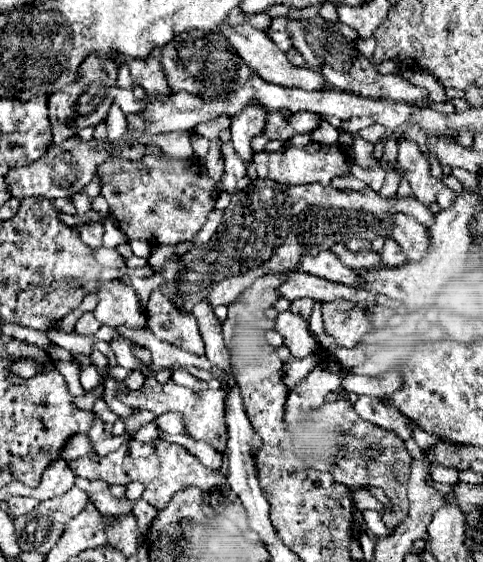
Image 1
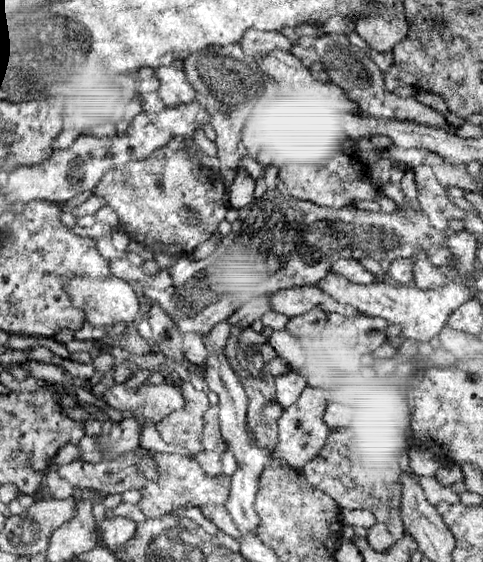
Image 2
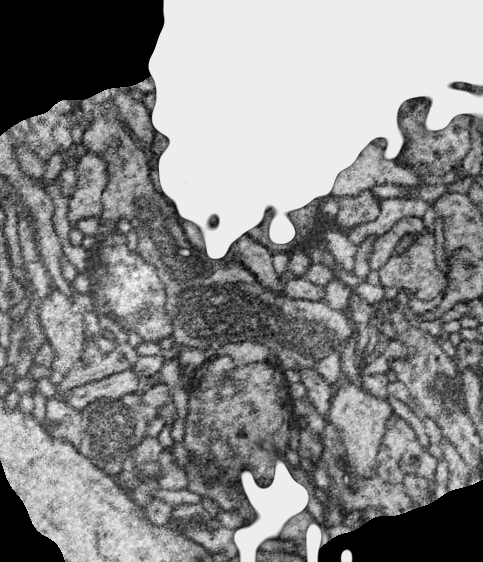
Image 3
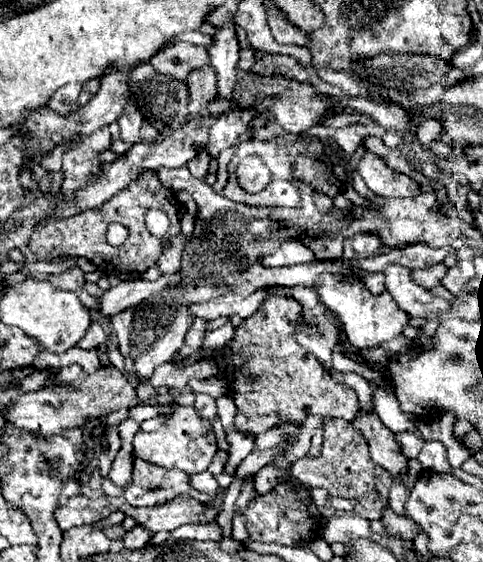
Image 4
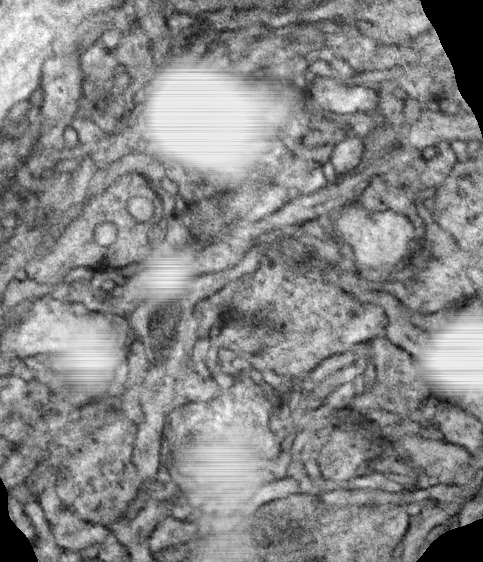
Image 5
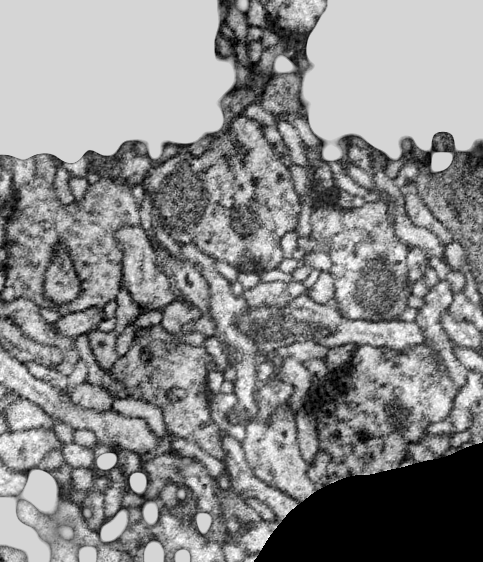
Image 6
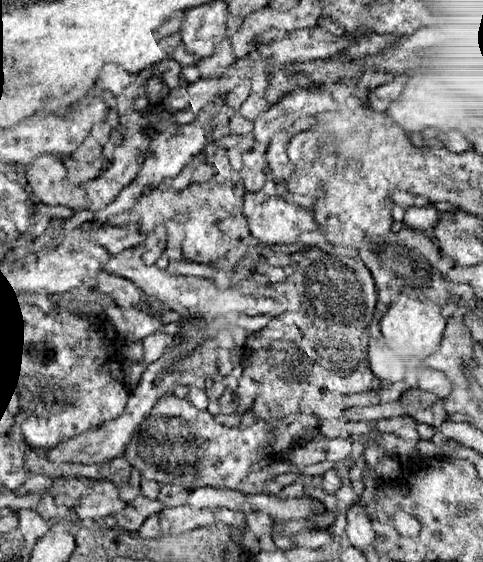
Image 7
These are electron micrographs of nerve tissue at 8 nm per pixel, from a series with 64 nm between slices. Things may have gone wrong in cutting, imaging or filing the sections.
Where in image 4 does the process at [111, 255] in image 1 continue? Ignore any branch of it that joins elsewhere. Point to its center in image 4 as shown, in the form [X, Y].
[130, 293]

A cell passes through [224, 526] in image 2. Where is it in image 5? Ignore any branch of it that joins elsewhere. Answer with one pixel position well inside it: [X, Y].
[269, 493]

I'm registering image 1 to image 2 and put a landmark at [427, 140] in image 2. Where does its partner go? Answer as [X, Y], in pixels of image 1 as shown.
[413, 118]

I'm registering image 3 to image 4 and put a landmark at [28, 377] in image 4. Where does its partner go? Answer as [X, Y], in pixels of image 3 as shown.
[420, 427]

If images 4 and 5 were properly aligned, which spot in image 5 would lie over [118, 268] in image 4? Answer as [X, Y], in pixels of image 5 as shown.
[117, 265]

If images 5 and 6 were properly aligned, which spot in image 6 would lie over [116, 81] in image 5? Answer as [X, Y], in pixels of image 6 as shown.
[23, 395]

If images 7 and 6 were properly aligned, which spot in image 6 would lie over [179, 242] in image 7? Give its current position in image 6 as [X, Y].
[200, 381]

